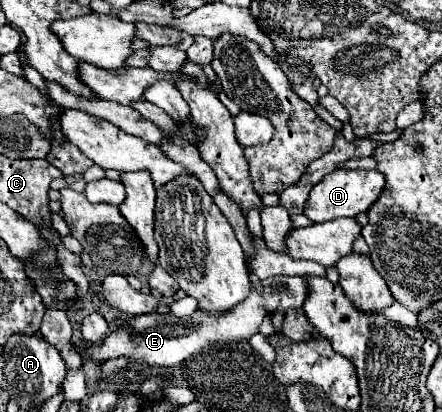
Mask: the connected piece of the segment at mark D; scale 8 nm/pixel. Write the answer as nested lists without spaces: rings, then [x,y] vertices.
[[[335,169],[327,177],[323,177],[309,193],[309,201],[305,205],[305,215],[315,223],[325,223],[337,217],[355,217],[357,213],[367,211],[379,197],[385,187],[383,173],[379,171],[363,171],[363,169]]]

